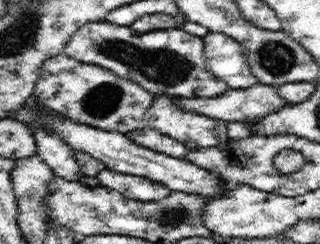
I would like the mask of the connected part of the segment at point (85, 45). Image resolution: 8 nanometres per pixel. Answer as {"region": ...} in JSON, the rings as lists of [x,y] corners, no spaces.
{"region":[[[103,21],[79,28],[64,52],[85,64],[109,69],[154,95],[170,98],[217,97],[229,91],[230,87],[207,69],[204,47],[203,37],[187,33],[182,28],[141,34],[131,26],[118,26]]]}

